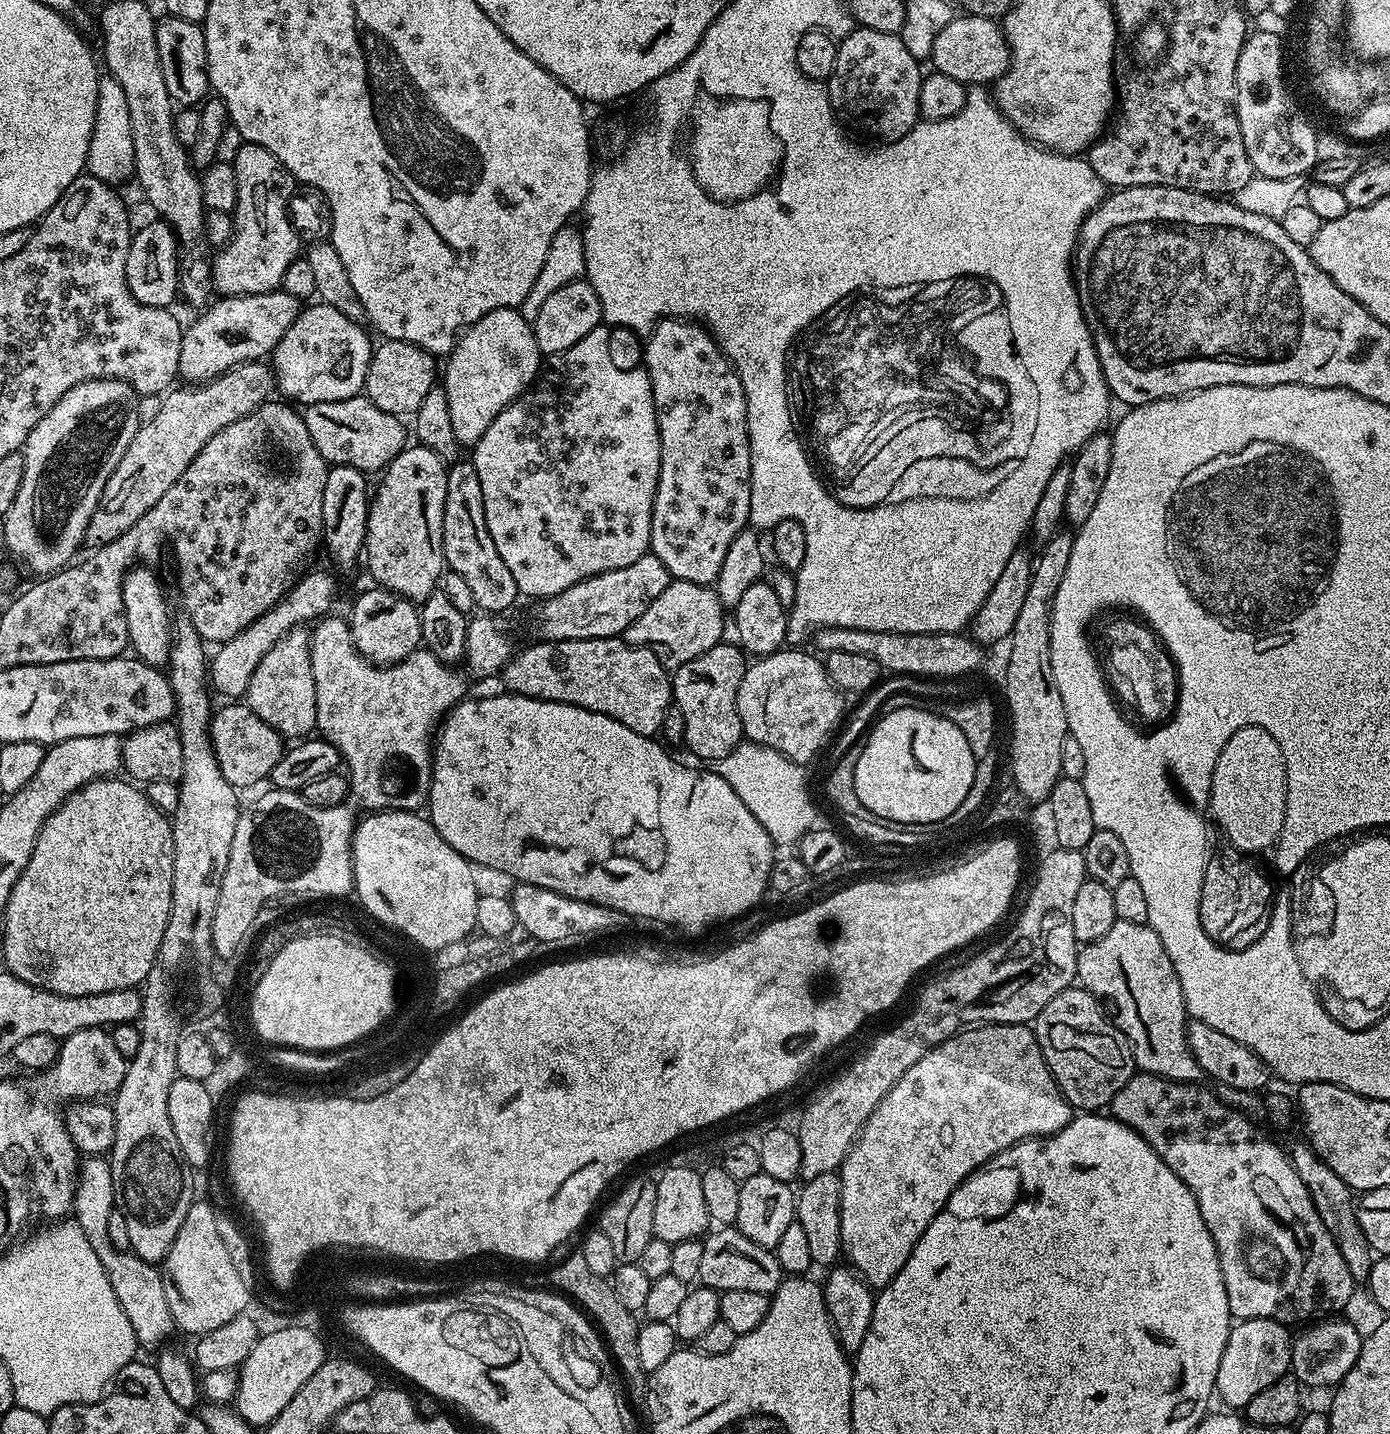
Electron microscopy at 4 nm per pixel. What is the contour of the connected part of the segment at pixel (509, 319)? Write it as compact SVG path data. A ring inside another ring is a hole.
M496 308L476 321L459 337L458 343L447 357L448 369L444 372L442 387L448 405L450 418L454 422L454 434L461 445L472 446L482 438L482 434L494 422L503 408L513 403L537 379L542 353L536 344L536 334L531 323L519 316L516 308Z

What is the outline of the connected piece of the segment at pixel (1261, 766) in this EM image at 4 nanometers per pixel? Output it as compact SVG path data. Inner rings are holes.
M1253 724L1235 732L1218 754L1212 786L1206 793L1211 814L1222 814L1228 844L1240 852L1267 853L1268 843L1279 841L1287 797L1288 771L1278 742L1265 728Z

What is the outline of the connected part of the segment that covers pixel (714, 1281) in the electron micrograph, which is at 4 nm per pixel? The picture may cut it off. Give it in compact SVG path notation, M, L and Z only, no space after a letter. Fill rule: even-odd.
M735 1226L717 1227L703 1237L703 1242L702 1266L698 1270L699 1283L703 1287L713 1288L718 1293L754 1290L757 1294L771 1297L786 1278L775 1251L758 1246L758 1242L750 1242L750 1238L746 1238L746 1234L742 1234Z

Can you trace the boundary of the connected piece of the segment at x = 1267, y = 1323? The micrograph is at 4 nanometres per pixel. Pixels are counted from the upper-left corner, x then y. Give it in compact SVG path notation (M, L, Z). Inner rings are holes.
M1242 1320L1233 1323L1230 1334L1226 1338L1226 1350L1222 1350L1222 1362L1218 1366L1216 1375L1215 1395L1220 1396L1229 1404L1227 1407L1232 1410L1247 1409L1250 1398L1266 1390L1270 1382L1278 1382L1278 1378L1289 1375L1292 1366L1292 1343L1293 1333L1285 1325L1276 1320Z

